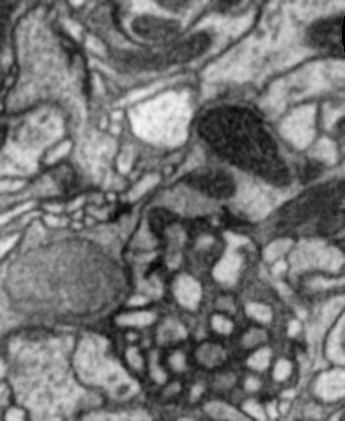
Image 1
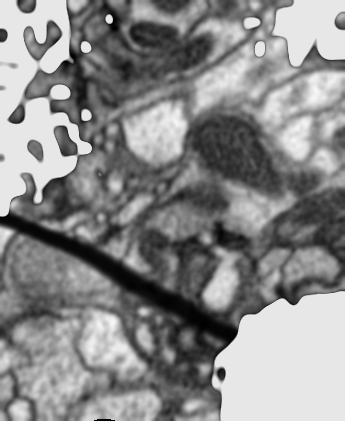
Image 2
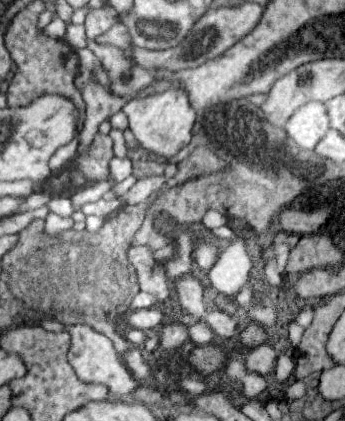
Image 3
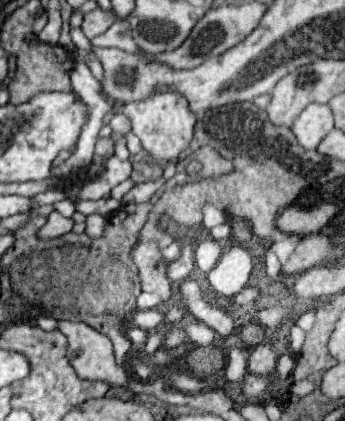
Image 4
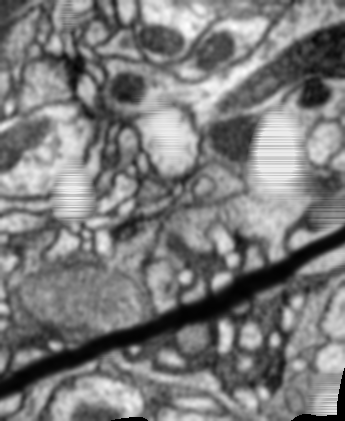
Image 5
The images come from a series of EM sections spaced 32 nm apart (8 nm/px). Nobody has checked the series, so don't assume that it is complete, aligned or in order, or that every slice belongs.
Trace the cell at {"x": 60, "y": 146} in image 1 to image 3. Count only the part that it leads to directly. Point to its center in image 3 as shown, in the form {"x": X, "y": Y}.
{"x": 61, "y": 157}

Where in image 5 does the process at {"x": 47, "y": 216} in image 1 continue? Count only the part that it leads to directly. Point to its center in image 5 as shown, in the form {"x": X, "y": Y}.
{"x": 67, "y": 245}

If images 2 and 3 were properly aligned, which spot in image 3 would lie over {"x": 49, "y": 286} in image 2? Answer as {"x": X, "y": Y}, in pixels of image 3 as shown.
{"x": 42, "y": 302}

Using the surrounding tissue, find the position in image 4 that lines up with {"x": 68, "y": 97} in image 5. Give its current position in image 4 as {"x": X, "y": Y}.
{"x": 63, "y": 85}

